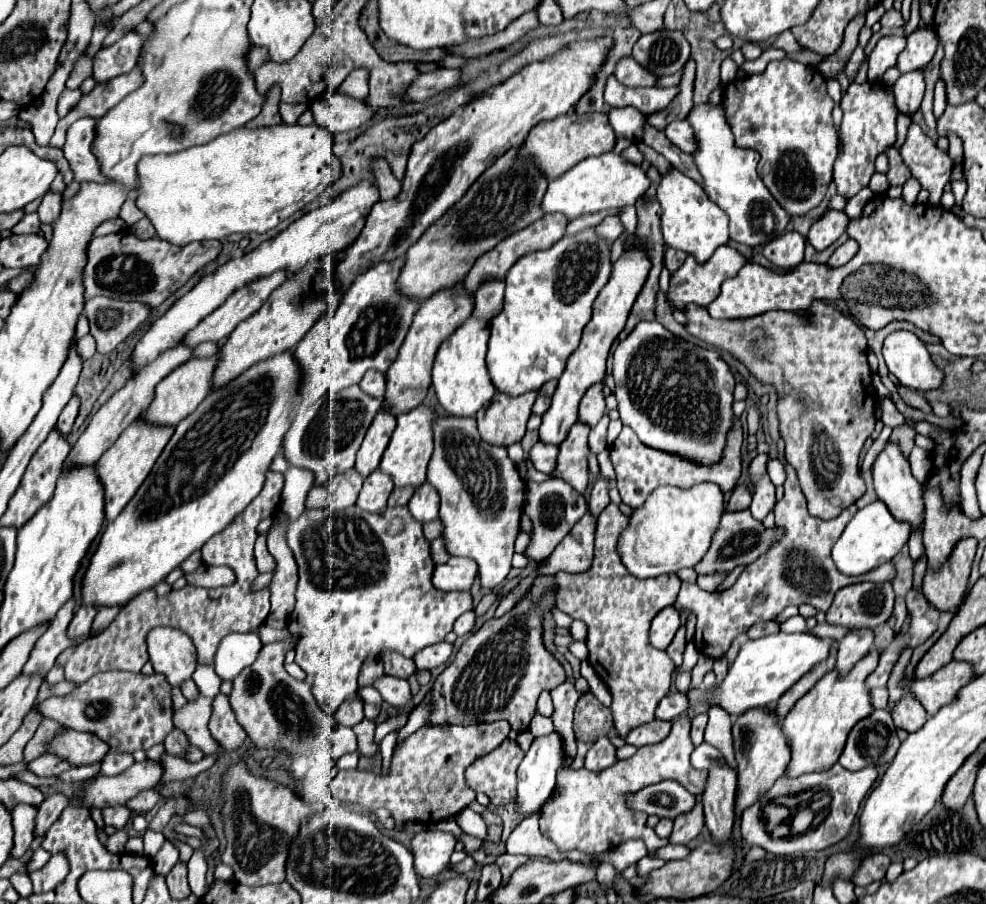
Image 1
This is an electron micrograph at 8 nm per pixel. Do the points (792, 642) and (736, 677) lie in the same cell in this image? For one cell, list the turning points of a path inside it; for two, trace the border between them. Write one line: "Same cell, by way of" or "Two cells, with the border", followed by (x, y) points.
Same cell, by way of (783, 651)

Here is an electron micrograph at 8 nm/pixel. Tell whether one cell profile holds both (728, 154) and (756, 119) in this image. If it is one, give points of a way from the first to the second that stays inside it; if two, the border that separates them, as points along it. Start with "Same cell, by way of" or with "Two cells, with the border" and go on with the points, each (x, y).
Two cells, with the border (721, 104), (727, 117), (728, 125), (732, 130), (735, 146), (755, 149), (760, 154), (757, 172), (769, 191)

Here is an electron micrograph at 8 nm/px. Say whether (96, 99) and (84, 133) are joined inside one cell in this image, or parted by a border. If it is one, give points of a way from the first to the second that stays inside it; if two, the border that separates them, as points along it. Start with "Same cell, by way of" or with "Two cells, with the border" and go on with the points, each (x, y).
Two cells, with the border (62, 148), (66, 140), (67, 130), (72, 123), (84, 117), (93, 117), (97, 120)

